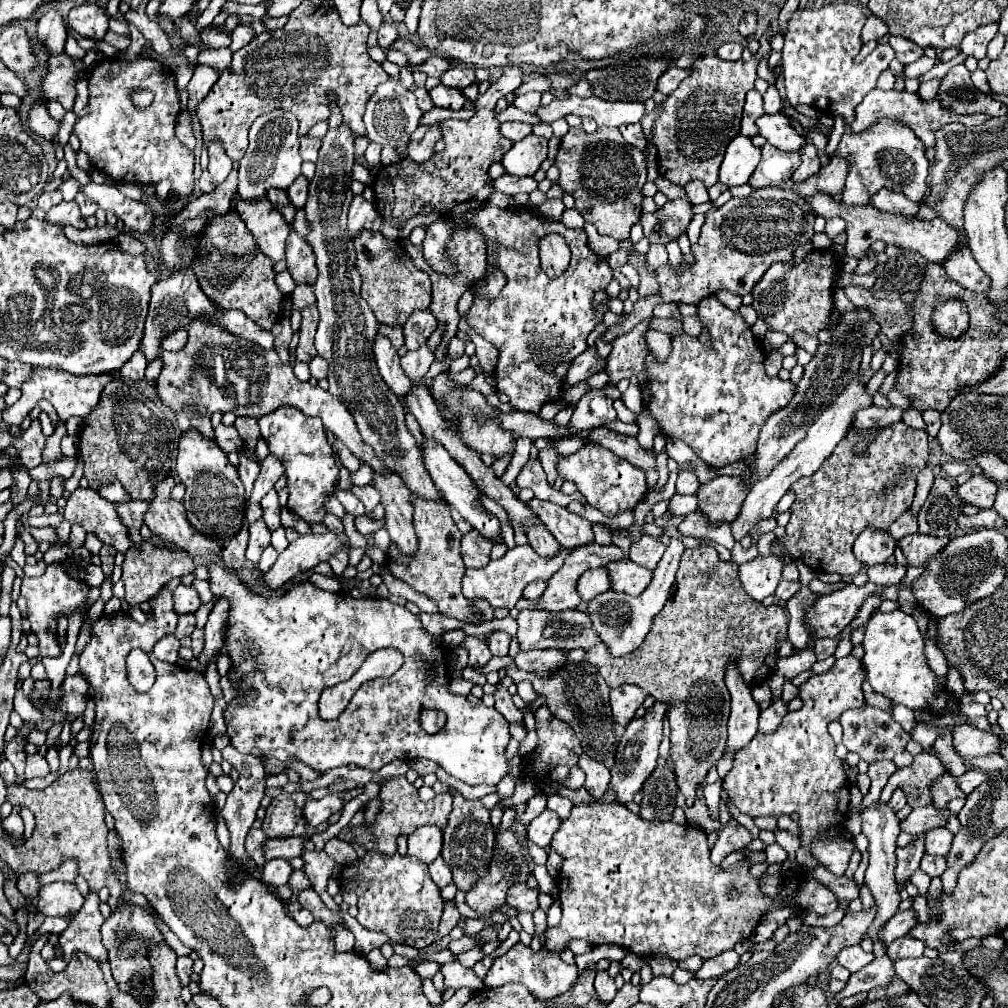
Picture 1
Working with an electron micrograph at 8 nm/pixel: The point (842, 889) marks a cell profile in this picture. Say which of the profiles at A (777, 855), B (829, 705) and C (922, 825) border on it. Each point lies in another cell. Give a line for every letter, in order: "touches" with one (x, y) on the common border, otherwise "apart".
A: apart
B: touches (830, 871)
C: apart

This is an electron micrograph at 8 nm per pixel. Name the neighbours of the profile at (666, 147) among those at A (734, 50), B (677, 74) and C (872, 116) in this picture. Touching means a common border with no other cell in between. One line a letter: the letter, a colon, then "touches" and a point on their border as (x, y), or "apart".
A: touches (727, 59)
B: touches (681, 81)
C: apart

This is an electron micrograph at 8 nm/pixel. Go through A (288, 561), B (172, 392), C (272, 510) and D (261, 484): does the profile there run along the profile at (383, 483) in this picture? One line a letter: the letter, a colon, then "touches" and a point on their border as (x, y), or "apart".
A: apart
B: touches (384, 474)
C: apart
D: apart

